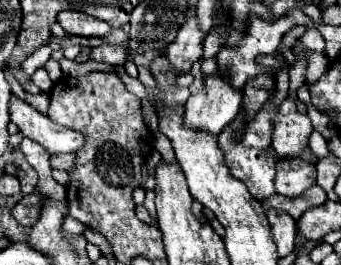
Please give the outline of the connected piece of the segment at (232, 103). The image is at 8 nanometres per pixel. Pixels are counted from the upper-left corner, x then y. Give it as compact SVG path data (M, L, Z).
M220 74L204 78L204 86L204 94L188 98L184 126L218 136L220 130L236 118L242 104L242 96Z

